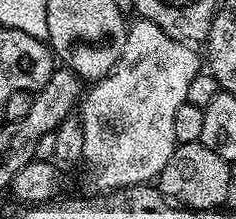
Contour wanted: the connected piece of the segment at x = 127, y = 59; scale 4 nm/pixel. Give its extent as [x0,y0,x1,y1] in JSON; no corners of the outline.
[78,18,202,192]

